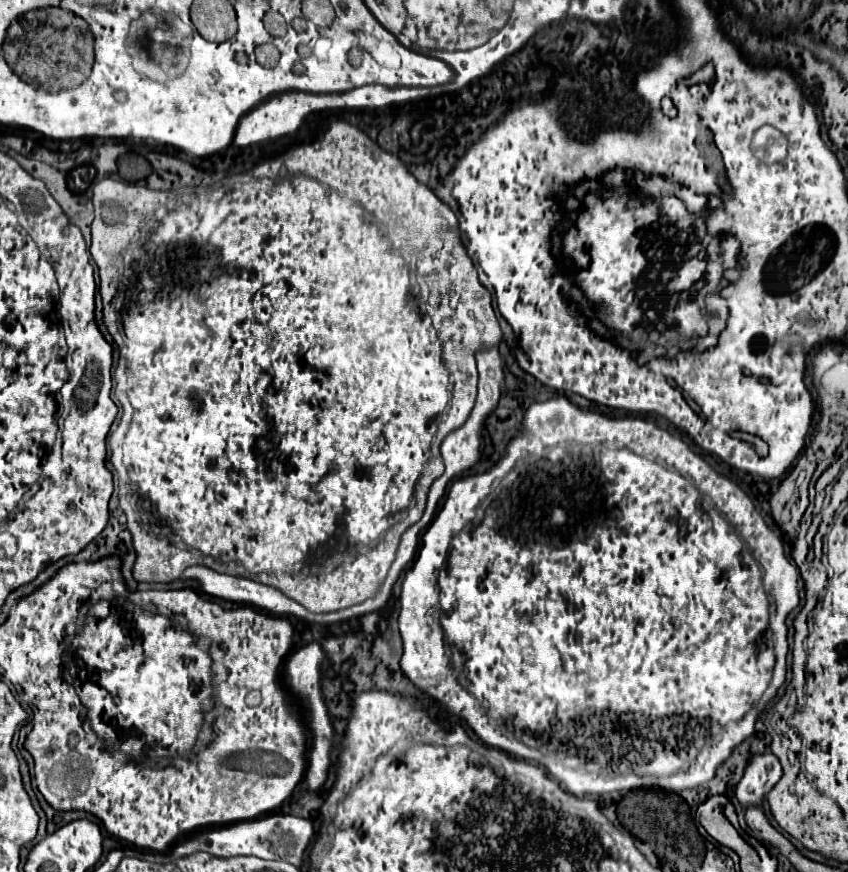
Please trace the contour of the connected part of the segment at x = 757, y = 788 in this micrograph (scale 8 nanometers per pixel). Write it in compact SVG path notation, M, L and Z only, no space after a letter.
M771 753L753 755L745 765L743 777L735 789L735 795L743 807L757 805L763 801L765 793L781 779L781 763Z

